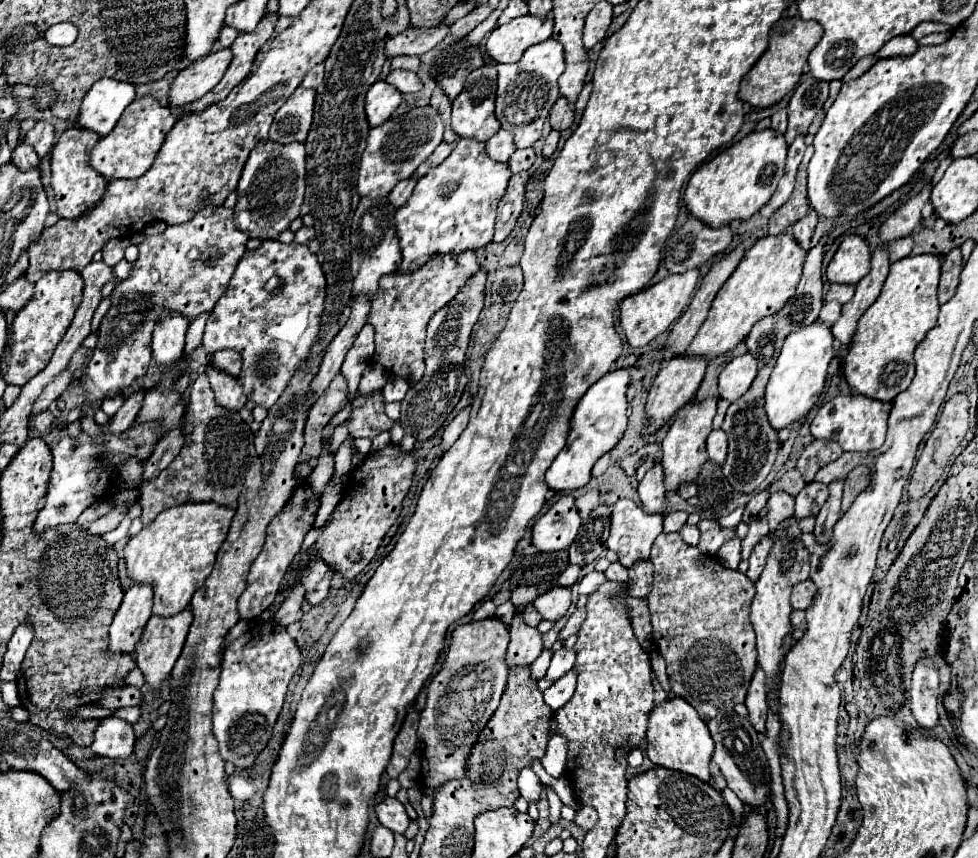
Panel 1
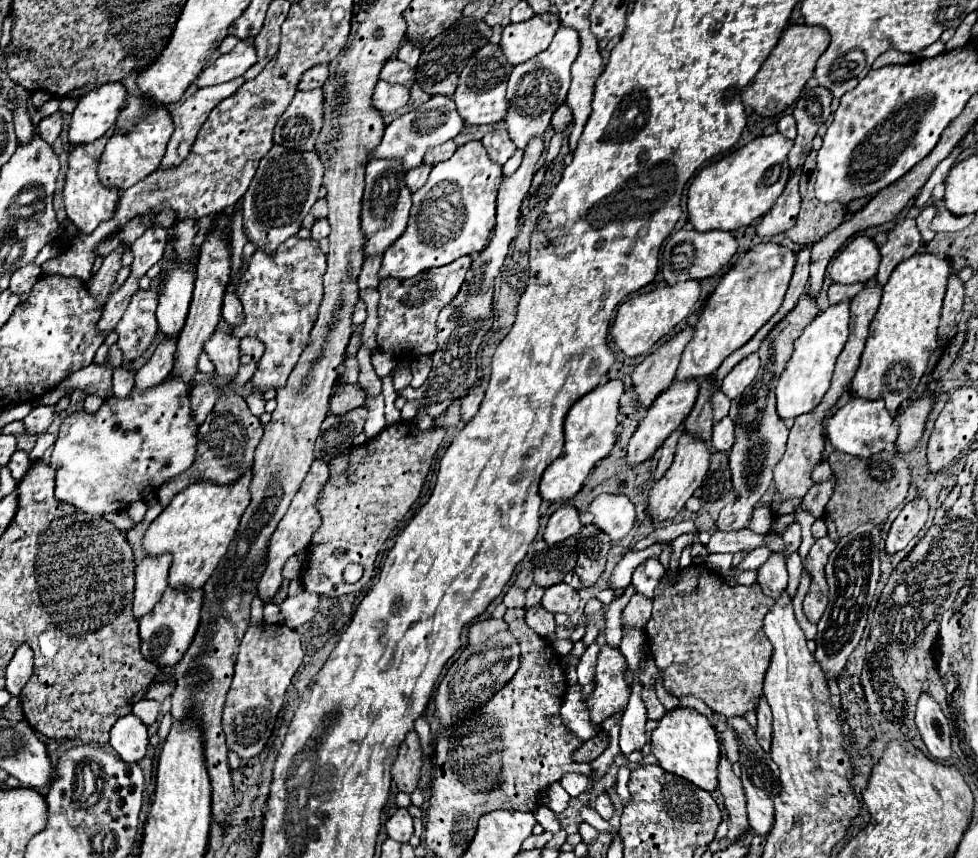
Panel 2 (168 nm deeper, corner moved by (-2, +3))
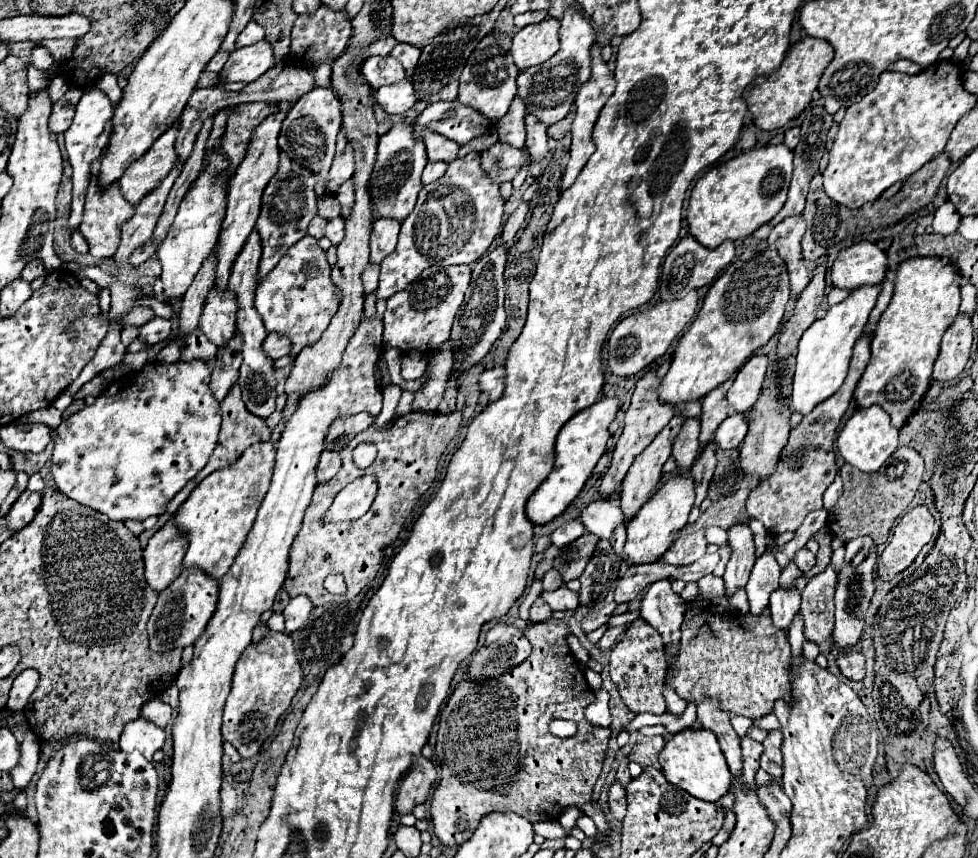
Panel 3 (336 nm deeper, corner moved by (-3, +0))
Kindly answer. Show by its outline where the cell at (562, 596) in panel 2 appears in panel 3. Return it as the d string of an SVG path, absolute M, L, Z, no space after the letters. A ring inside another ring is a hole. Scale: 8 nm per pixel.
M561 587L557 591L543 591L541 593L543 601L553 609L553 611L573 611L579 607L579 597L567 587Z

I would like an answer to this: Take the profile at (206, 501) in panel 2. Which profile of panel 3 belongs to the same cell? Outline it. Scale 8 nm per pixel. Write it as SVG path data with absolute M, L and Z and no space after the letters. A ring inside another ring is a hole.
M261 441L251 445L241 453L235 463L217 469L209 477L205 477L193 489L189 499L177 509L177 527L189 539L189 549L183 559L183 565L187 569L199 567L215 579L221 579L229 571L247 539L247 533L255 523L257 509L269 489L275 453L277 445L273 441Z

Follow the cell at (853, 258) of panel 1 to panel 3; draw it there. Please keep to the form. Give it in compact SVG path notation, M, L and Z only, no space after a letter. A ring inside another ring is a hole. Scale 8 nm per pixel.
M859 241L845 247L833 267L831 279L839 289L857 289L861 285L877 285L883 281L887 271L887 255L871 241Z

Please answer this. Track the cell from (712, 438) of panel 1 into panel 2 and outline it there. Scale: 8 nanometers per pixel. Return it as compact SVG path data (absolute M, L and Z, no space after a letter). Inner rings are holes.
M724 418L714 424L712 430L712 446L718 452L728 452L734 444L734 422L730 418Z

